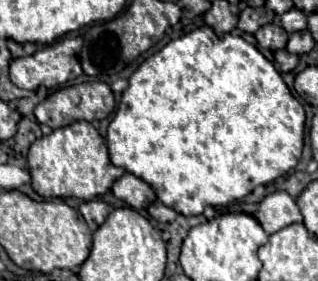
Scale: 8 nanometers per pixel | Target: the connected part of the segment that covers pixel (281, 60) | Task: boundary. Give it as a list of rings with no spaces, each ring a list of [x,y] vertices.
[[[280,49],[274,53],[274,61],[276,61],[276,67],[282,71],[282,73],[290,73],[296,69],[298,65],[298,55],[294,53],[288,53],[286,49]]]

